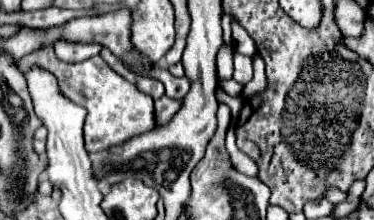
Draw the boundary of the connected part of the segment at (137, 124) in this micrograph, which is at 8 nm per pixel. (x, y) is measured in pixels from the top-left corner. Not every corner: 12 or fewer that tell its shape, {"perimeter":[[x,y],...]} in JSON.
{"perimeter":[[52,47],[18,61],[58,77],[88,111],[86,151],[156,127],[152,97],[100,55],[62,63]]}

